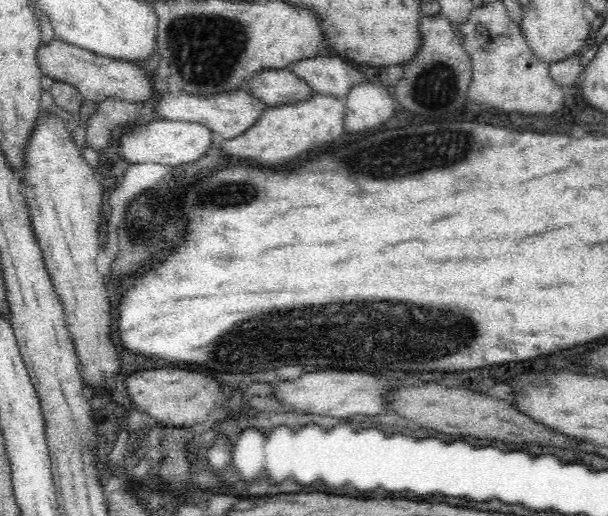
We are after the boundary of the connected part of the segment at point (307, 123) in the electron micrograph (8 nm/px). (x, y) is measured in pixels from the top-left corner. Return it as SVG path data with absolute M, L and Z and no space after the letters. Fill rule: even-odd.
M313 91L308 98L294 102L266 107L261 117L244 133L222 142L222 153L244 159L254 166L280 169L298 162L316 147L335 144L345 132L346 105L342 98Z

